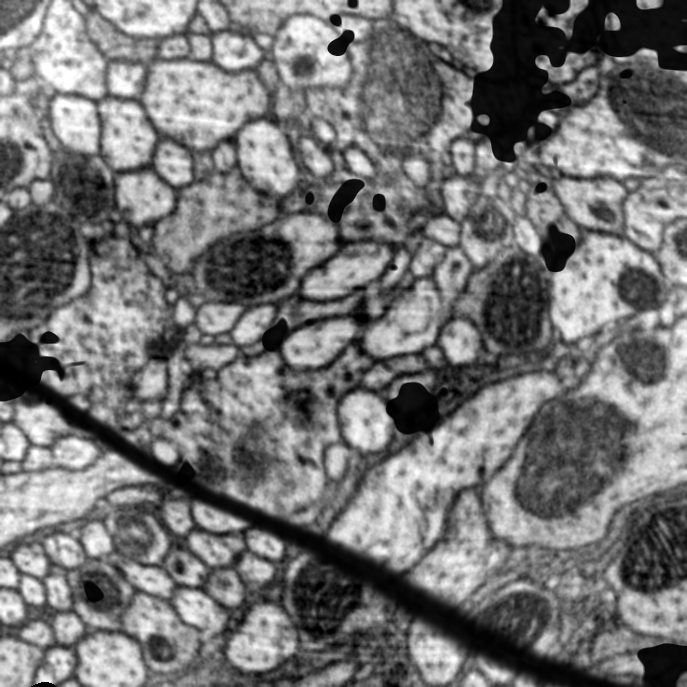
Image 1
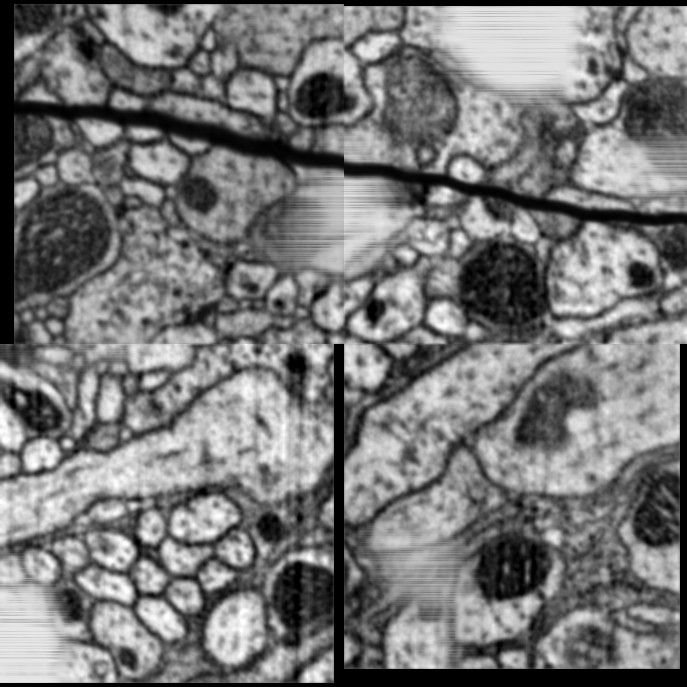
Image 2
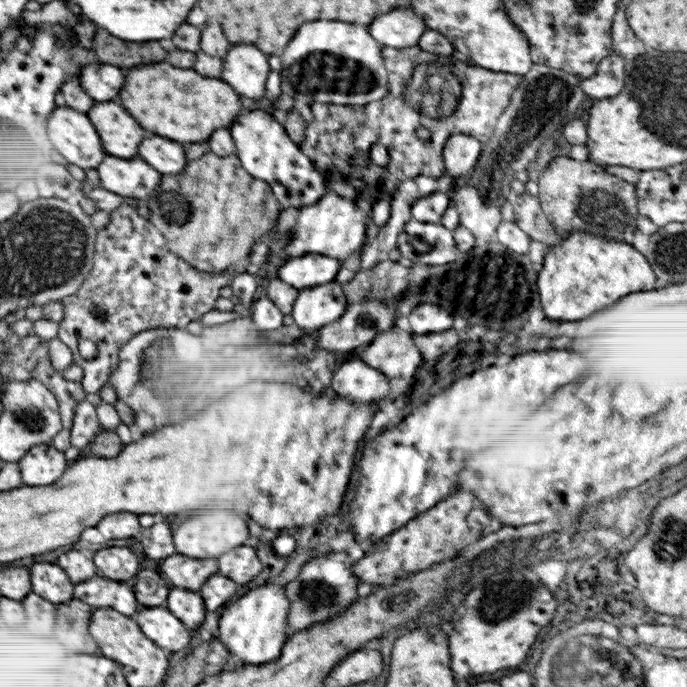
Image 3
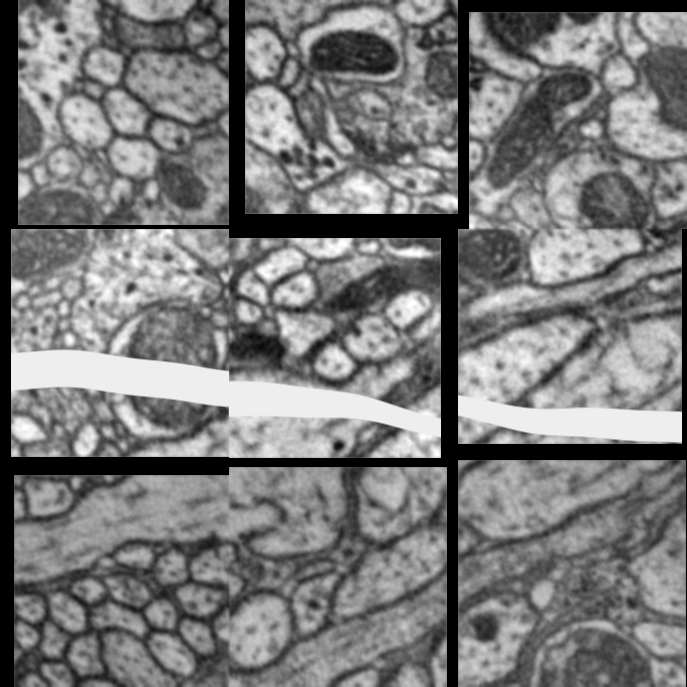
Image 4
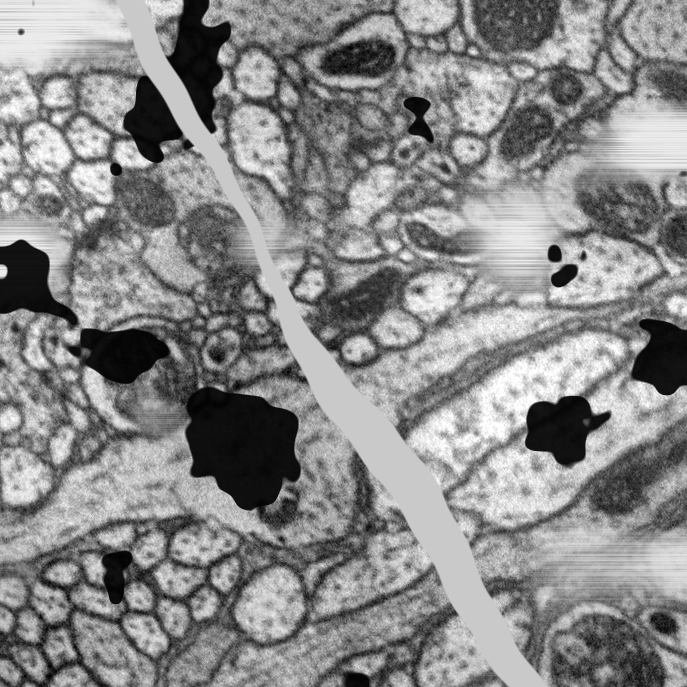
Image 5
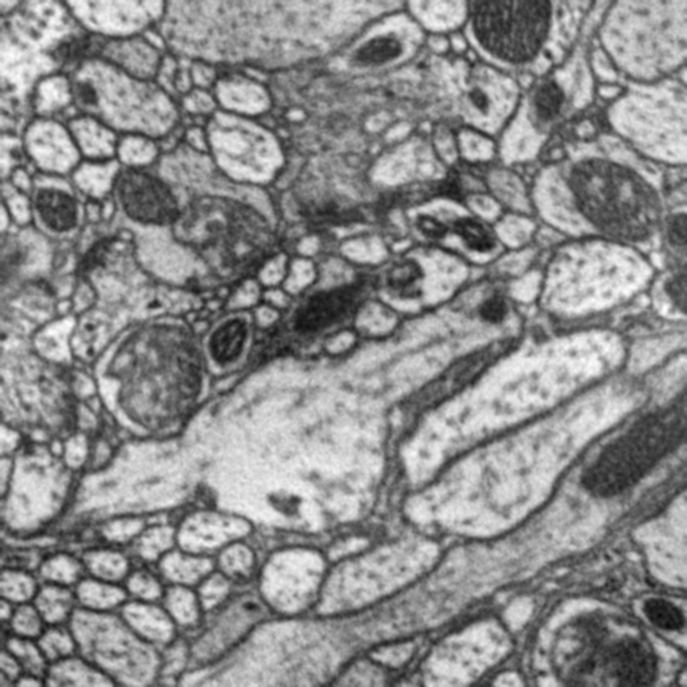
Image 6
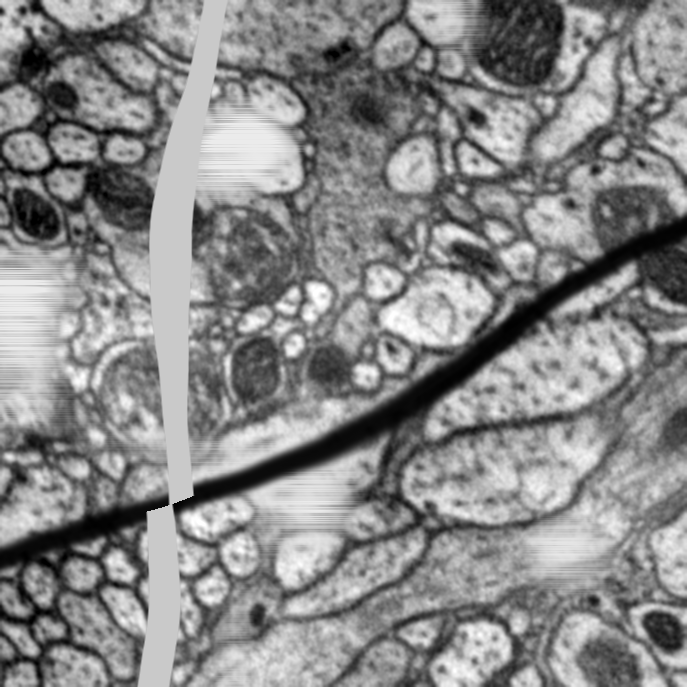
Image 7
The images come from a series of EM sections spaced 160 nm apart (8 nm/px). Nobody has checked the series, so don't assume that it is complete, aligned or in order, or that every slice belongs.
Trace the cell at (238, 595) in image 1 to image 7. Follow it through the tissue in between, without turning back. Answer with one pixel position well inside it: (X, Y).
(191, 613)

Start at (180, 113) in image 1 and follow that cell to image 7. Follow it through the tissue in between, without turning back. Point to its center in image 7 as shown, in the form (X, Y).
(79, 88)

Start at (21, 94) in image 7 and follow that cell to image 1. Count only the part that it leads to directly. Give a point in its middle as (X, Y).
(126, 79)

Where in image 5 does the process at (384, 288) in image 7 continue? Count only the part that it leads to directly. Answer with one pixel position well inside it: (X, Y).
(374, 192)

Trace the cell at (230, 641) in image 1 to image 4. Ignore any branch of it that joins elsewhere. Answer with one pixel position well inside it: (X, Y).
(258, 633)

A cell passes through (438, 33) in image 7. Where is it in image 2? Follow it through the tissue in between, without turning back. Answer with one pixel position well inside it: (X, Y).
(373, 48)

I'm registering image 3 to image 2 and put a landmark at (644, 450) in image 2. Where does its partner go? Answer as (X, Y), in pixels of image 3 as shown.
(650, 478)

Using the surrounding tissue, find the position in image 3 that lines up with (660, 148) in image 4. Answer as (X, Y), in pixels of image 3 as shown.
(648, 154)

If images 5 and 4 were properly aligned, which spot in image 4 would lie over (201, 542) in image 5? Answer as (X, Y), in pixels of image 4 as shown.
(225, 565)

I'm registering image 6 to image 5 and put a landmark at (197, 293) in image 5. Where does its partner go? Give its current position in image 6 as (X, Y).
(204, 287)

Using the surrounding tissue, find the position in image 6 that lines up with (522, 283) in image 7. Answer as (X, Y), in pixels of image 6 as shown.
(508, 249)

